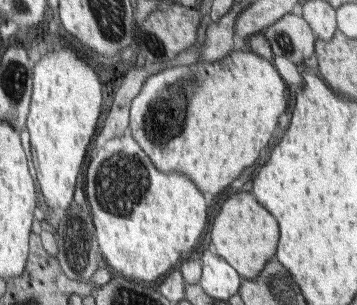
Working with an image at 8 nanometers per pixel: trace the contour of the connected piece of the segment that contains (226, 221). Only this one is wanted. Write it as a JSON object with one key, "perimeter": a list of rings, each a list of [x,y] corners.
{"perimeter":[[[238,192],[223,202],[211,228],[211,244],[217,249],[217,254],[227,259],[243,278],[253,279],[259,276],[267,261],[278,250],[281,227],[278,219],[265,208],[252,192]]]}

